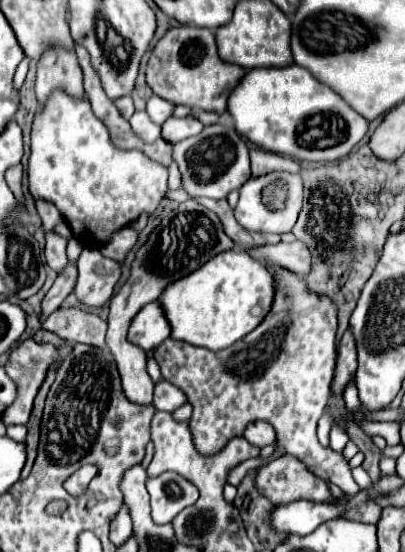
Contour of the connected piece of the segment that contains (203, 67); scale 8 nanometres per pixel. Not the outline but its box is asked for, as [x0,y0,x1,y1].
[146,25,244,113]

